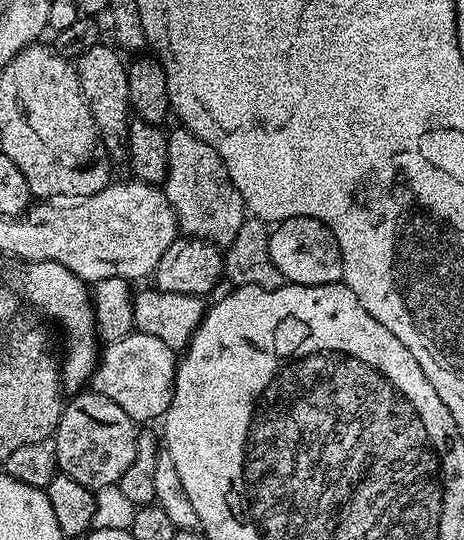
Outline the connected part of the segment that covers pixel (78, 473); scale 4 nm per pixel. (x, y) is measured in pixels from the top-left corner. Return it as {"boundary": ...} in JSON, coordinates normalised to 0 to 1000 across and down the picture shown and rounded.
{"boundary":[[[200,720],[162,730],[134,756],[134,770],[112,807],[121,824],[127,874],[196,906],[244,902],[284,861],[297,830],[300,785],[250,743]]]}

